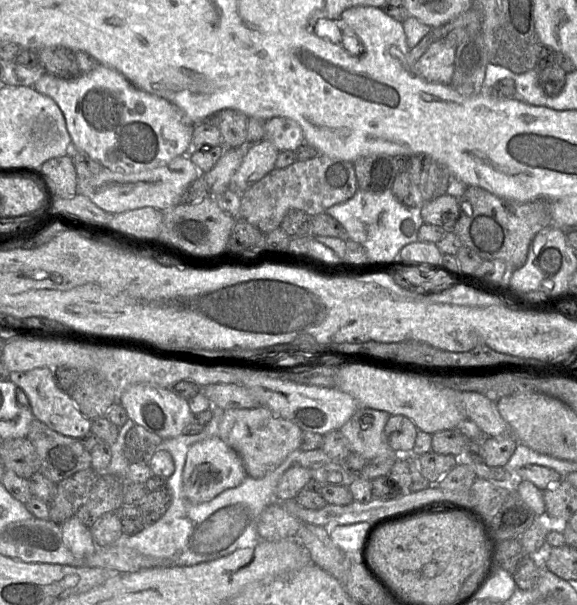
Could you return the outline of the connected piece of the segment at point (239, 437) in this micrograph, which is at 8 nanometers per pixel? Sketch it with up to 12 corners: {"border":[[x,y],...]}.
{"border":[[265,407],[220,410],[218,437],[260,479],[303,431]]}

